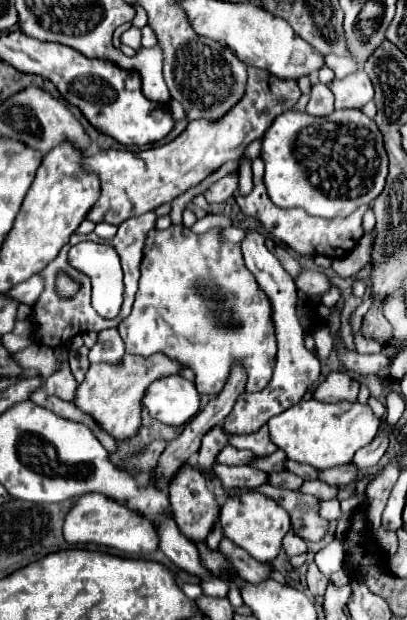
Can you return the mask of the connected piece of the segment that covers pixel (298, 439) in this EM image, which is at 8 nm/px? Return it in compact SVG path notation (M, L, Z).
M301 399L281 415L269 419L271 441L285 451L285 455L297 463L327 469L335 465L347 465L355 451L369 445L379 429L379 419L373 415L369 405L357 403L323 403L317 399Z

